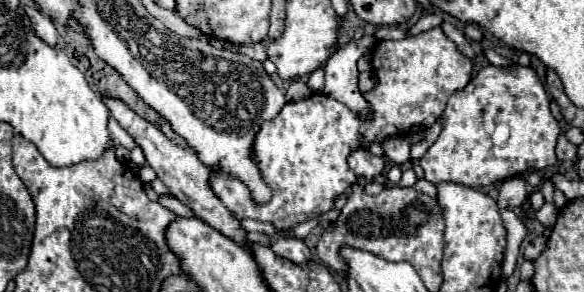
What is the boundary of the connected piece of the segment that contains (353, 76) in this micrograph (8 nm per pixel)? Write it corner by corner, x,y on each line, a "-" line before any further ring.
364,36
343,47
339,47
325,65
325,89
323,93
341,101
361,117
369,117
369,103
357,89
357,61
363,55
371,54
376,44
373,36

